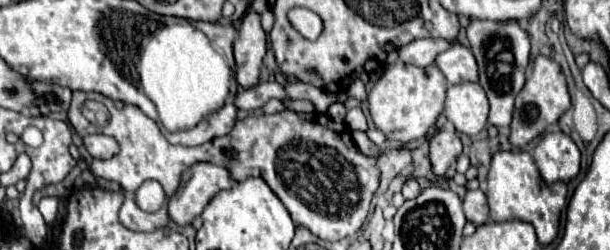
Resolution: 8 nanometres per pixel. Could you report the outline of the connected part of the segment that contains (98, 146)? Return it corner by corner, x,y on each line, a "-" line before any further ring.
87,135
83,137
83,143
91,153
91,157
97,157
97,159
109,159
119,151
119,143
109,135

